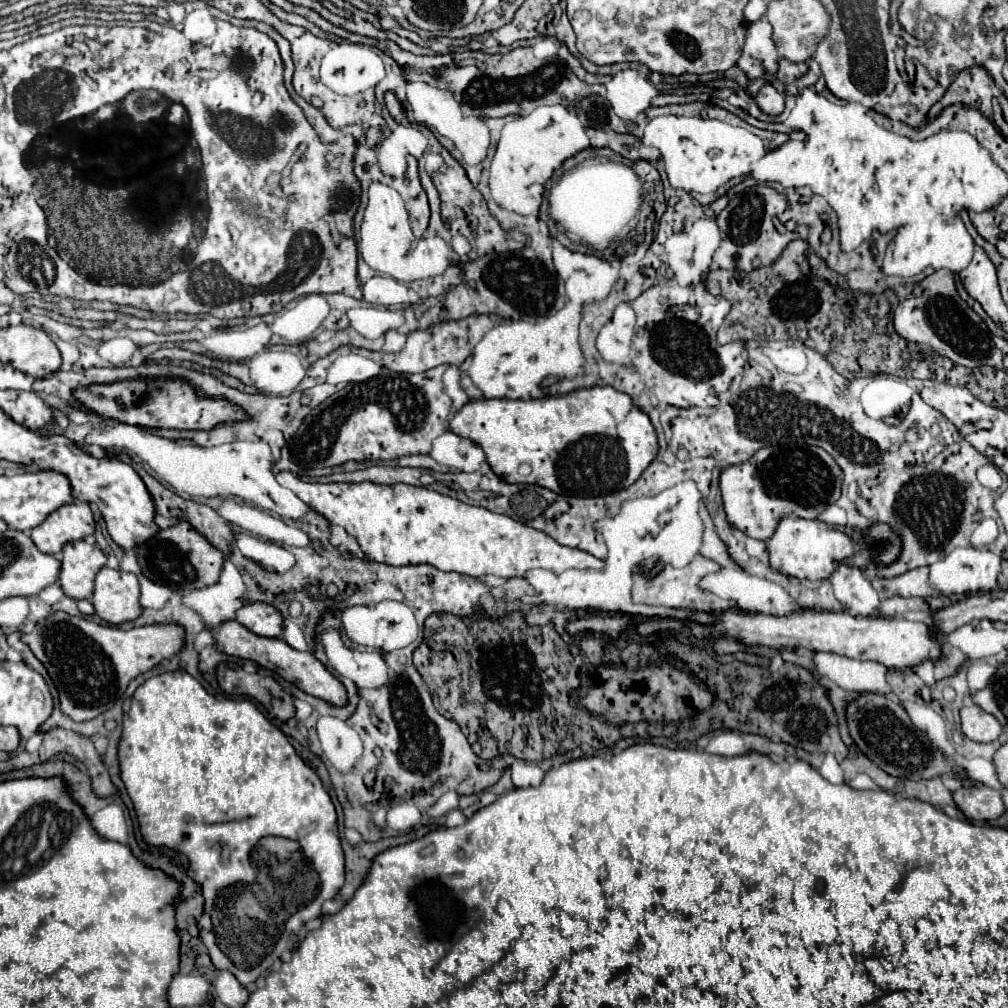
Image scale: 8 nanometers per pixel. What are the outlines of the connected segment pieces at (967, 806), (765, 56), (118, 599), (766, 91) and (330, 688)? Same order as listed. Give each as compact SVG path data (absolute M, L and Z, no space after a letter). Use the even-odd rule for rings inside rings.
M986 786L960 788L952 796L968 820L996 820L1006 810L1000 792Z
M762 18L748 26L742 56L736 64L748 78L758 78L766 72L778 70L778 50L772 42L772 26L768 20Z
M102 568L94 580L92 604L96 614L110 624L136 620L142 614L138 578L122 570Z
M764 84L756 94L756 104L766 114L780 114L784 110L784 96L772 84Z
M228 620L220 628L212 628L212 632L214 632L214 638L216 638L218 650L222 650L230 656L240 656L240 658L254 660L256 664L260 664L260 666L276 672L284 680L296 684L306 694L322 698L332 706L348 704L348 694L346 694L344 684L312 652L298 652L292 646L288 646L284 640L278 640L278 638L262 638L262 636L250 632L248 628L244 628L236 620Z

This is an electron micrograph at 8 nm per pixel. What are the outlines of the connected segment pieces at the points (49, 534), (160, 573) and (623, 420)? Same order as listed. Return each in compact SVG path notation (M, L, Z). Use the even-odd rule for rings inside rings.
M72 502L52 512L40 526L32 530L32 540L40 552L60 556L64 544L84 540L94 534L96 522L88 502Z
M186 520L166 530L160 530L152 540L136 548L136 556L142 566L142 572L150 580L164 584L176 592L216 584L224 564L224 554L218 548L212 548L212 544L208 544L208 540L204 540L204 536L200 536L200 532L196 532Z
M612 386L582 388L582 390L576 390L576 392L564 394L564 396L546 396L546 398L536 398L536 400L506 400L506 398L502 398L502 400L476 400L476 402L468 402L450 420L450 430L454 434L462 436L462 438L470 438L476 444L480 444L482 450L484 450L484 454L486 454L488 464L492 466L492 470L500 478L504 478L506 482L514 482L514 484L538 484L538 486L544 486L544 488L548 488L548 490L552 490L556 494L562 494L562 496L604 496L604 494L612 494L612 492L624 490L624 488L632 486L640 478L640 474L650 466L650 462L658 454L658 434L656 434L656 428L650 422L648 414L642 408L638 408L628 394L618 392ZM520 466L528 466L530 472L522 474Z

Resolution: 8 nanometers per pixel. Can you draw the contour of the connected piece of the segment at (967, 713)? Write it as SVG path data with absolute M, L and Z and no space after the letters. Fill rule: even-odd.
M964 706L960 710L962 734L974 742L992 742L1000 736L998 720L978 706Z

